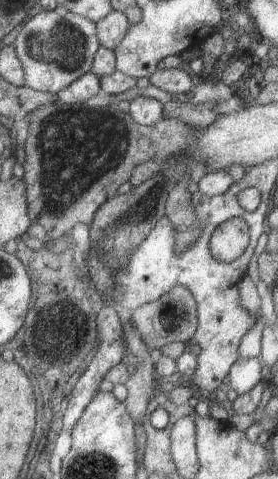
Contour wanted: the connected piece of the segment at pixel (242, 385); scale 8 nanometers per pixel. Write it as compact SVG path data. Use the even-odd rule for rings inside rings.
M238 357L229 368L227 376L229 378L229 386L238 395L243 395L250 390L262 378L261 358Z

